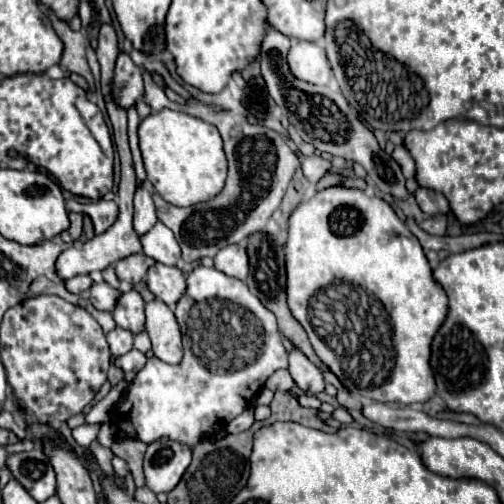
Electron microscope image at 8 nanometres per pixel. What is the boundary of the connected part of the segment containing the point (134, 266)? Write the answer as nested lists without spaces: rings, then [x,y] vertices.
[[[137,253],[137,255],[131,255],[129,259],[117,261],[115,271],[117,271],[117,277],[121,281],[127,281],[127,283],[135,285],[135,283],[143,281],[149,267],[153,267],[153,265],[155,265],[155,259],[147,257],[145,253]]]

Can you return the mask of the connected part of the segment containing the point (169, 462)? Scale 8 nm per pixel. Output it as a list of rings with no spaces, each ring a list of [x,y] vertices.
[[[167,439],[149,443],[143,463],[147,487],[155,493],[169,493],[183,477],[185,469],[191,463],[191,457],[193,449],[181,445],[179,441]]]

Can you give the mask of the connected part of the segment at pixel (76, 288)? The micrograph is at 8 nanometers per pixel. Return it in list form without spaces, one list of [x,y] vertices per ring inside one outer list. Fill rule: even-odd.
[[[77,275],[73,279],[67,279],[65,281],[65,287],[69,287],[69,291],[77,293],[77,295],[89,295],[89,289],[93,285],[93,279],[89,275]]]

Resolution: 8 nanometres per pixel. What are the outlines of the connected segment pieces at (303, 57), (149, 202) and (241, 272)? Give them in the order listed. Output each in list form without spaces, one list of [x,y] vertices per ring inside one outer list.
[[[297,41],[287,53],[287,65],[293,77],[313,85],[327,85],[329,65],[325,51],[309,41]]]
[[[137,185],[137,189],[135,189],[135,217],[133,217],[133,223],[135,223],[137,235],[143,235],[145,231],[149,231],[149,227],[153,227],[153,223],[157,223],[153,197],[143,185]]]
[[[239,243],[223,247],[217,255],[215,255],[215,267],[219,271],[225,271],[229,277],[235,279],[247,279],[247,271],[249,271],[249,259],[247,259],[247,249]]]

